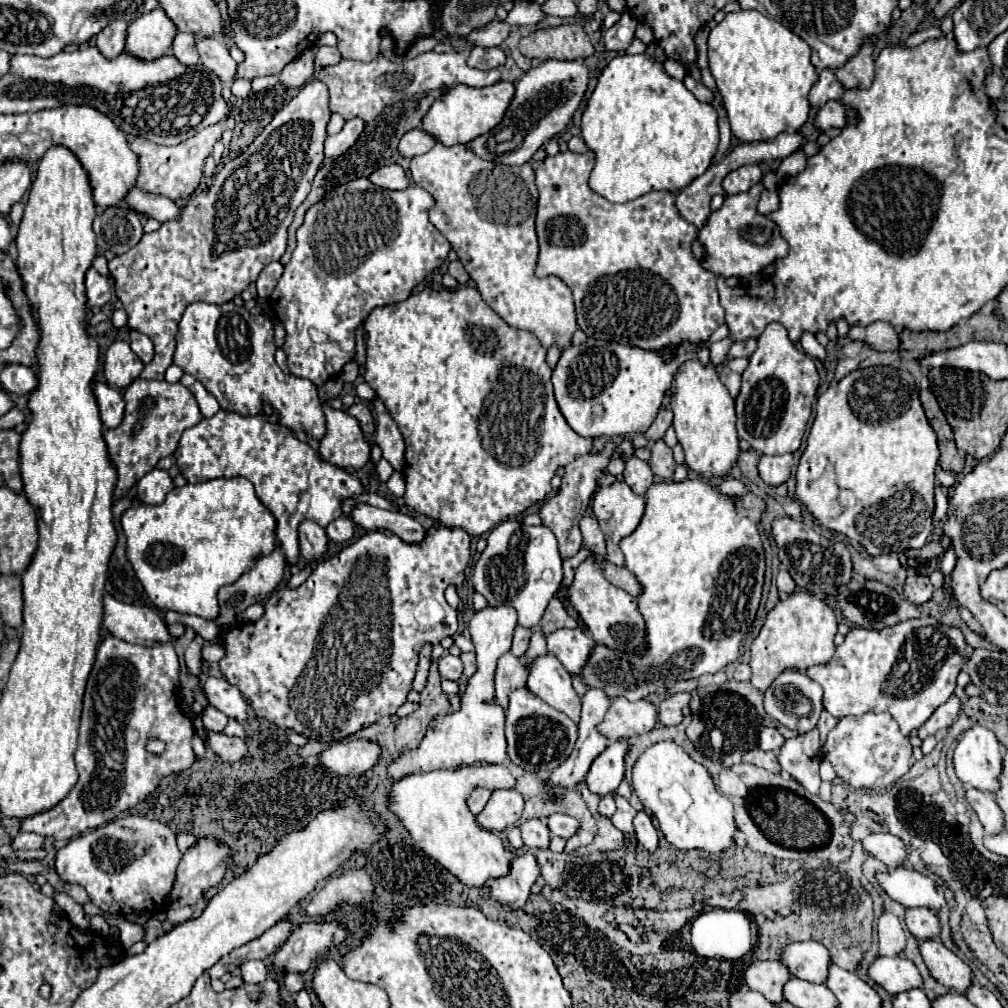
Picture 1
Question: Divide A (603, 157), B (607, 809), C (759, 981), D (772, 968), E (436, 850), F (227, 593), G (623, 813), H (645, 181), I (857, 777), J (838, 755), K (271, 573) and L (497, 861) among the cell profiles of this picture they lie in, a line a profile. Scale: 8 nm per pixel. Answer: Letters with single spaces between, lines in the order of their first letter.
A H
B
C D
E L
F K
G
I J

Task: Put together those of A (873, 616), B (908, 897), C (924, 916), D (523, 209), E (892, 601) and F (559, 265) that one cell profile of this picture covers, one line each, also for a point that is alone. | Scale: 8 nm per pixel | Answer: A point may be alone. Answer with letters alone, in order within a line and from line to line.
A E
B
C
D
F

